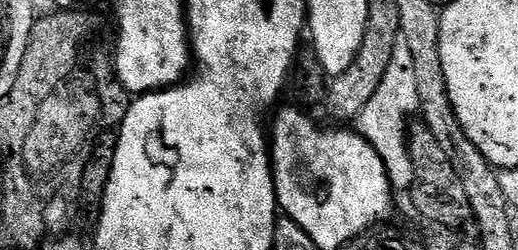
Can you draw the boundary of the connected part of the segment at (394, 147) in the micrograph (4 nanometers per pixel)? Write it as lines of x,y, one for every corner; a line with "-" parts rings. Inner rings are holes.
399,41
395,46
395,54
391,54
391,66
387,66
387,74
383,74
383,82
379,82
379,90
371,97
371,102
363,106
355,121
356,131
373,147
375,154
383,158
383,166
387,170
387,178
394,189
412,189
413,163
409,153
409,137
407,129
411,123
409,115
419,109
419,93
415,91
415,65
411,59
411,50
407,50
407,42

